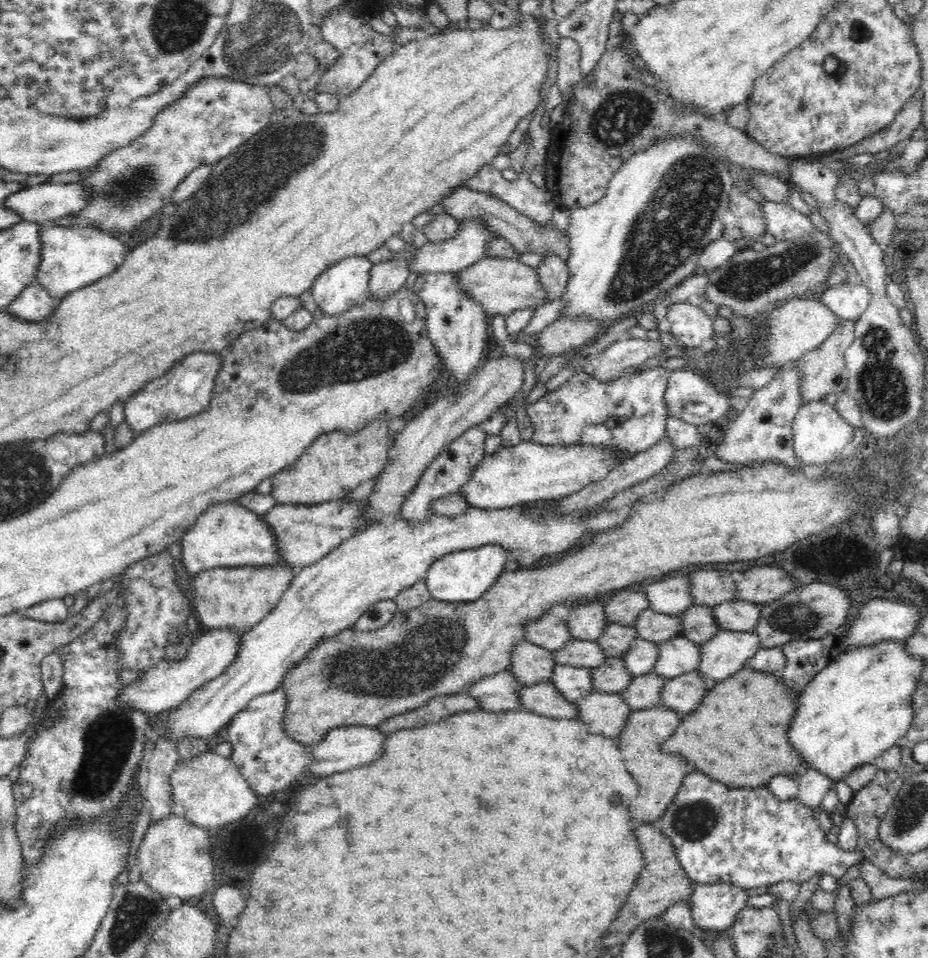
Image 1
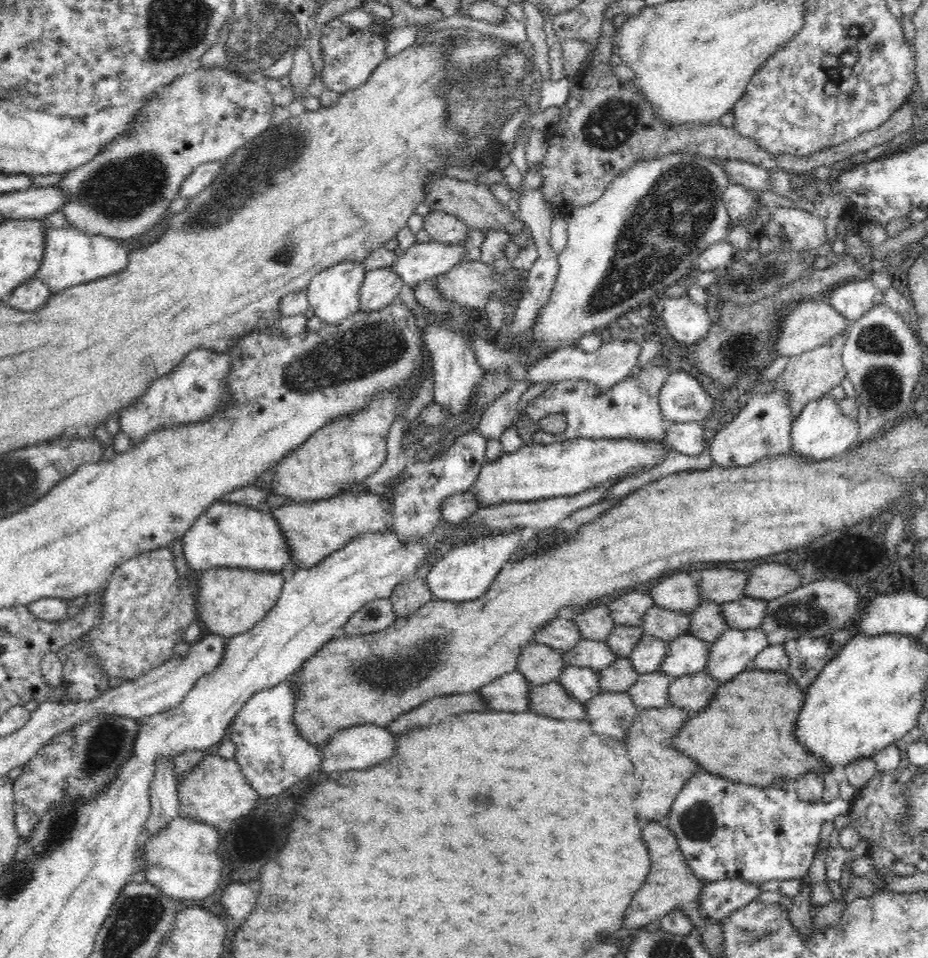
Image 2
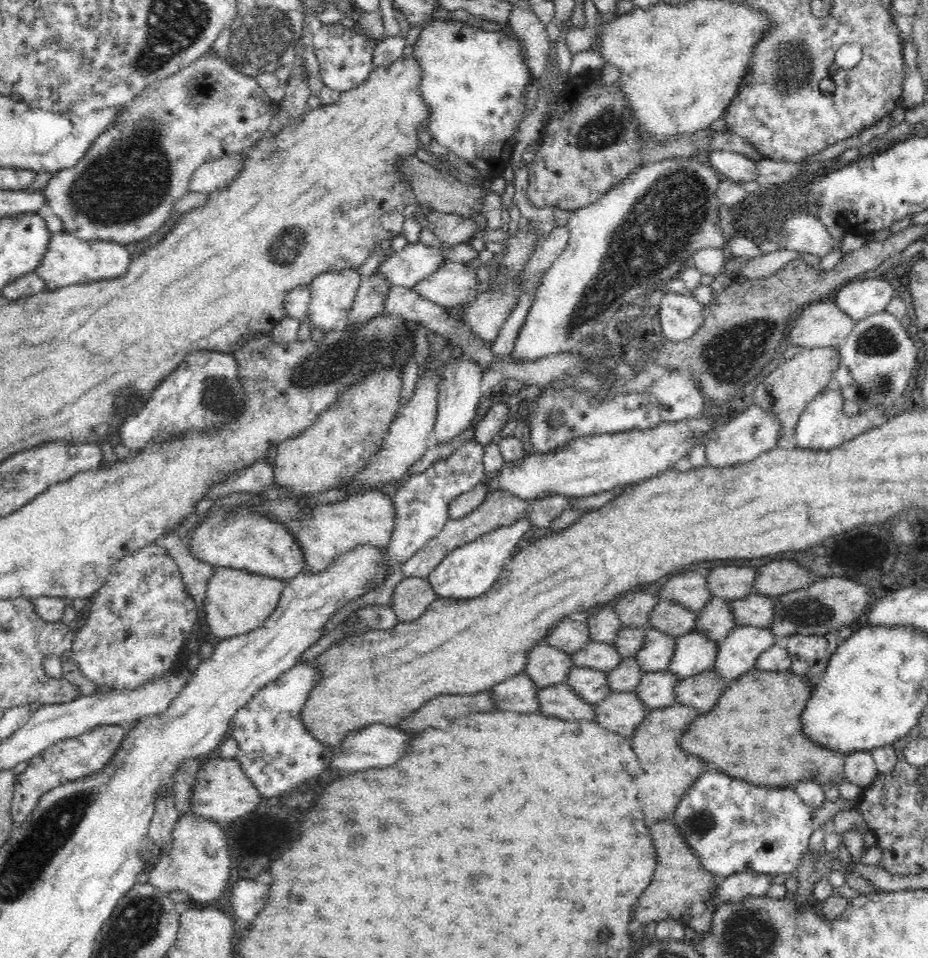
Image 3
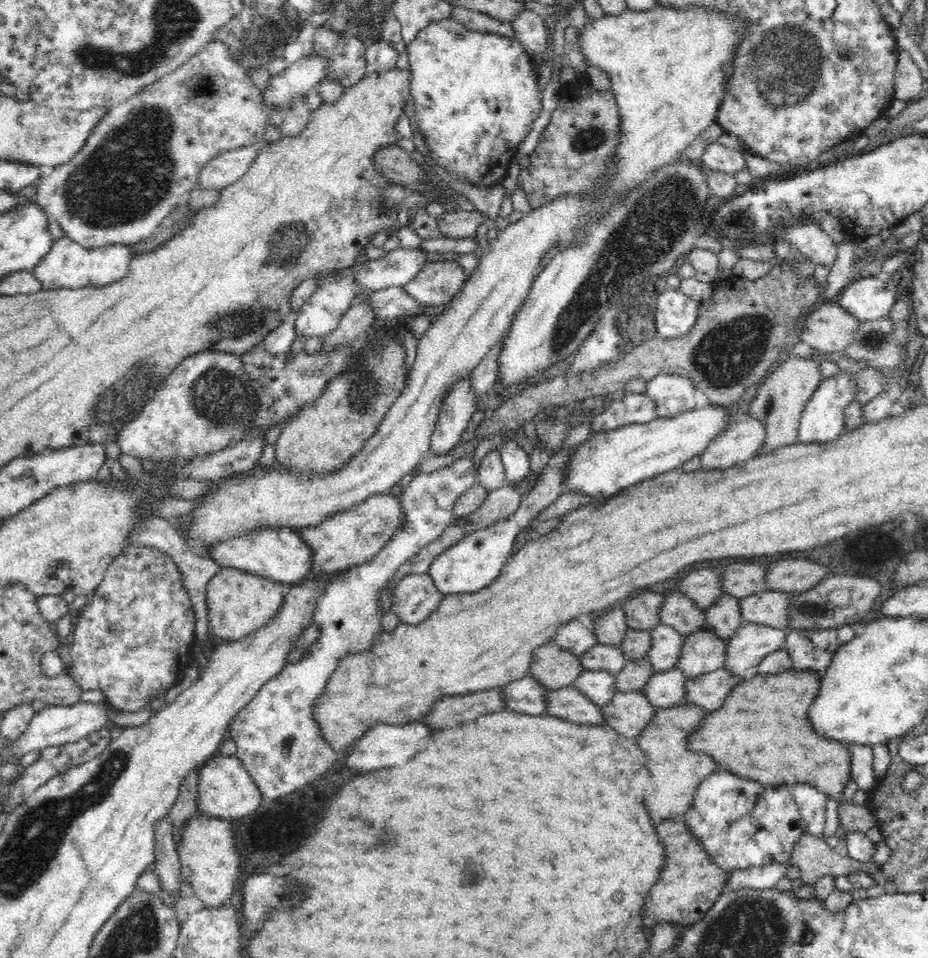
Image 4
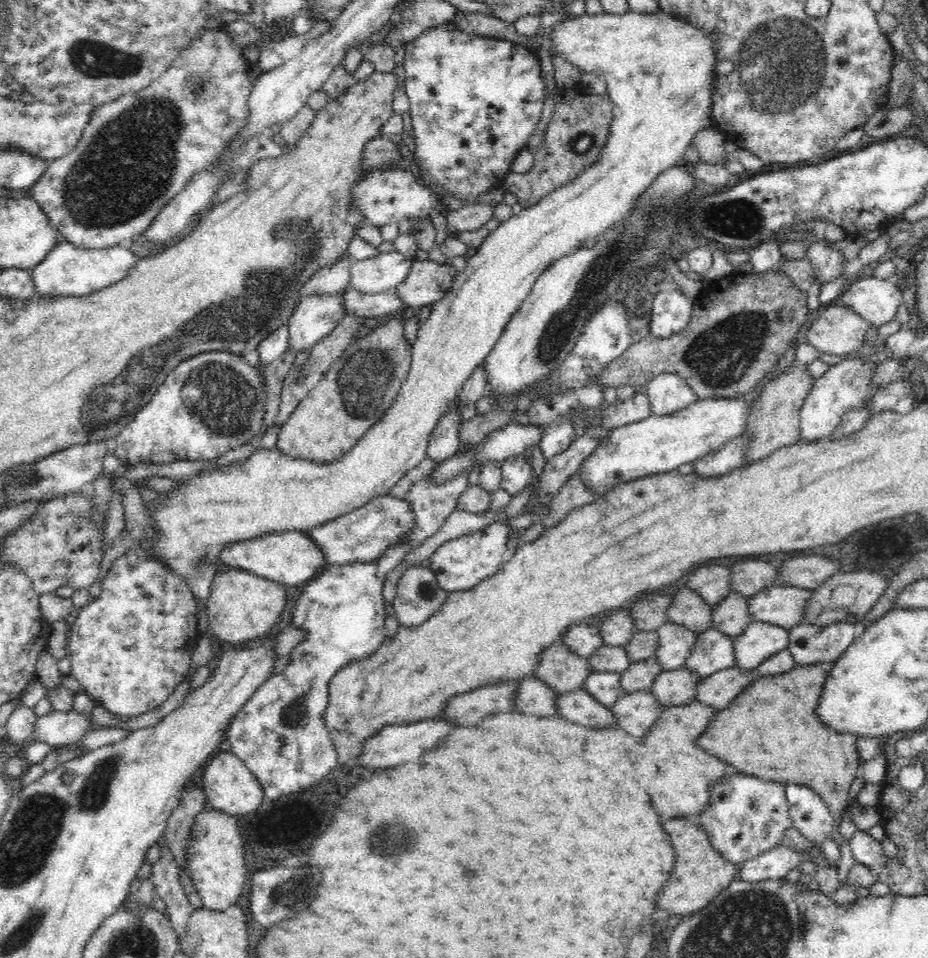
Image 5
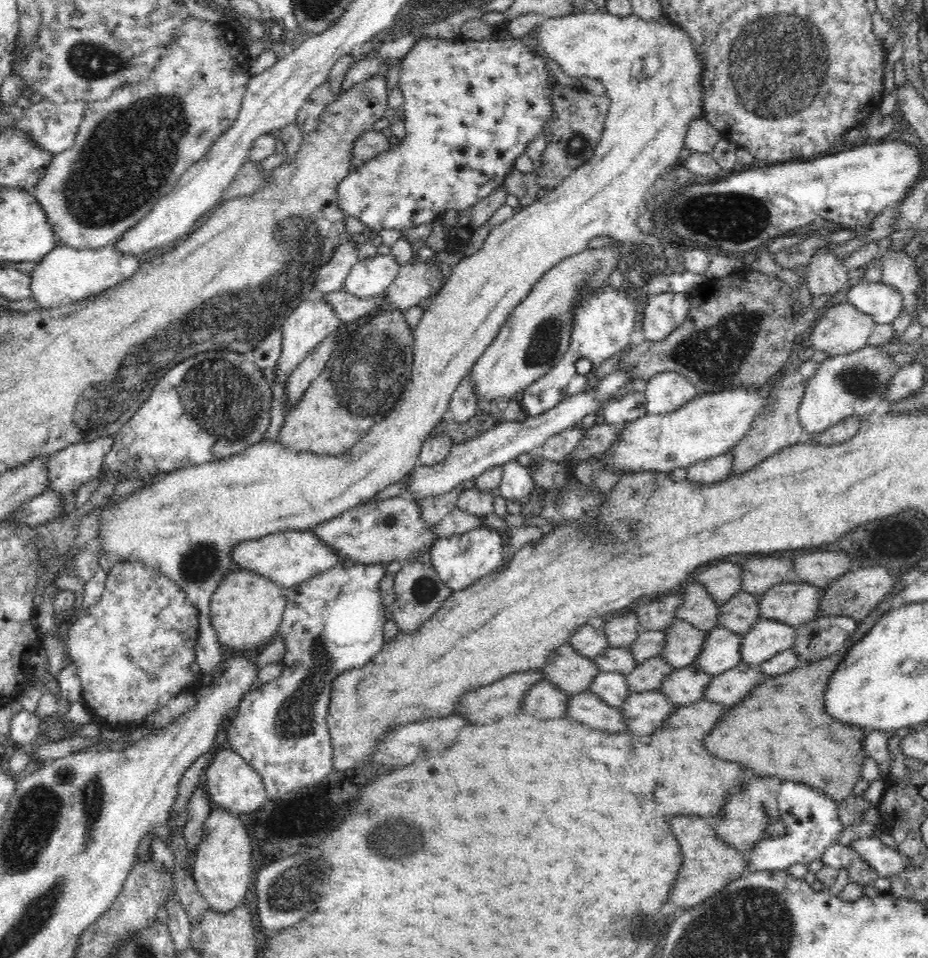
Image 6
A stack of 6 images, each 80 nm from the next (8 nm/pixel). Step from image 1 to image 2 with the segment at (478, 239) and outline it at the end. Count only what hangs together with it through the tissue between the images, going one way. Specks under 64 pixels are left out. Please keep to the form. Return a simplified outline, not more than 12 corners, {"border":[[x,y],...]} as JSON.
{"border":[[466,240],[414,243],[392,270],[413,286],[464,261]]}

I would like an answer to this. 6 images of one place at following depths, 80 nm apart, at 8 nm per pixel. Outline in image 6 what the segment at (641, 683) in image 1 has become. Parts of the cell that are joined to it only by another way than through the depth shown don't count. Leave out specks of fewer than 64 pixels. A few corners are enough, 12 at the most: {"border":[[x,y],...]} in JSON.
{"border":[[696,665],[674,669],[660,691],[678,707],[704,699],[713,676]]}

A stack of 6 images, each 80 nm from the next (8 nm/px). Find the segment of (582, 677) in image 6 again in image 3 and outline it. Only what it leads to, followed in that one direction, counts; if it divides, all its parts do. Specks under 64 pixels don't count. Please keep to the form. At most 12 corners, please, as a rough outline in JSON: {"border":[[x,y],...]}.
{"border":[[546,643],[526,656],[536,688],[566,683],[572,655]]}

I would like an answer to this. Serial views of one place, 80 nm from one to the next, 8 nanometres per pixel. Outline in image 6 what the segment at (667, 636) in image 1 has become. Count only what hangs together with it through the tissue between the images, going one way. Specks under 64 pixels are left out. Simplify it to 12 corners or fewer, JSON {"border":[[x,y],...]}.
{"border":[[702,584],[682,595],[676,618],[708,633],[720,608]]}

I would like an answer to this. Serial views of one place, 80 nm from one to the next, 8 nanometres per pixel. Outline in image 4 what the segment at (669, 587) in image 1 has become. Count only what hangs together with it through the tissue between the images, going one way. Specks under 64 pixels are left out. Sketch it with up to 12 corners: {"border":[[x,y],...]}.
{"border":[[694,570],[676,586],[706,611],[723,594],[721,574]]}

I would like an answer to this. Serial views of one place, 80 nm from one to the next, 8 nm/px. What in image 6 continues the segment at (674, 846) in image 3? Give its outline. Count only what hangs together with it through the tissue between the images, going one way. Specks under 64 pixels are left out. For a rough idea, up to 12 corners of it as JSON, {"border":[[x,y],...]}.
{"border":[[678,816],[682,866],[668,902],[692,908],[746,871],[708,818]]}

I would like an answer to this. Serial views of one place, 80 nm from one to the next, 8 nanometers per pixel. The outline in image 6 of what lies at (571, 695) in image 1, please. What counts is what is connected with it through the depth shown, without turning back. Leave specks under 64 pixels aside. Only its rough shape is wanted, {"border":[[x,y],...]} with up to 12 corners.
{"border":[[599,671],[589,690],[619,709],[633,693],[626,675]]}

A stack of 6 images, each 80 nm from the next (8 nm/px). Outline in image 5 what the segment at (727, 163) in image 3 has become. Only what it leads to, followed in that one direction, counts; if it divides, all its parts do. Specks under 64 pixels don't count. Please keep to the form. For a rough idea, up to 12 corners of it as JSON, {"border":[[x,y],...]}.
{"border":[[698,129],[691,144],[707,164],[727,162],[724,134]]}

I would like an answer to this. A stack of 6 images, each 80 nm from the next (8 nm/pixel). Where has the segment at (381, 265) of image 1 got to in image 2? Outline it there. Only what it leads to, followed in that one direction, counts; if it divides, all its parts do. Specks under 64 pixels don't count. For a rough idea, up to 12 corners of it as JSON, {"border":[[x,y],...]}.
{"border":[[391,266],[366,271],[358,311],[387,308],[402,279]]}

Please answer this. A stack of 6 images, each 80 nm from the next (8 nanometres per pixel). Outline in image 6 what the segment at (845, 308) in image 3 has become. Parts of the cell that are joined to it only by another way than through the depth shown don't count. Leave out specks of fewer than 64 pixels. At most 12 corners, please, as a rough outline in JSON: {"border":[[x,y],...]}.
{"border":[[880,281],[858,282],[847,298],[876,325],[903,312],[901,293]]}

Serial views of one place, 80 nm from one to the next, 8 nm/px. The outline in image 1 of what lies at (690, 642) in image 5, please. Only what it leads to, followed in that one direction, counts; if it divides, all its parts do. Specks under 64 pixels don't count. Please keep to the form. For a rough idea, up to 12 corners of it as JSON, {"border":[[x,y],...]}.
{"border":[[637,635],[623,656],[634,677],[652,673],[658,644]]}

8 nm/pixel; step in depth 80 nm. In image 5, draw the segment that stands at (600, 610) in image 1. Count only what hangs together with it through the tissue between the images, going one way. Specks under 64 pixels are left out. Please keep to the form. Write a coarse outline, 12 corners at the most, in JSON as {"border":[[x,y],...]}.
{"border":[[626,607],[597,622],[607,646],[626,647],[634,621]]}

